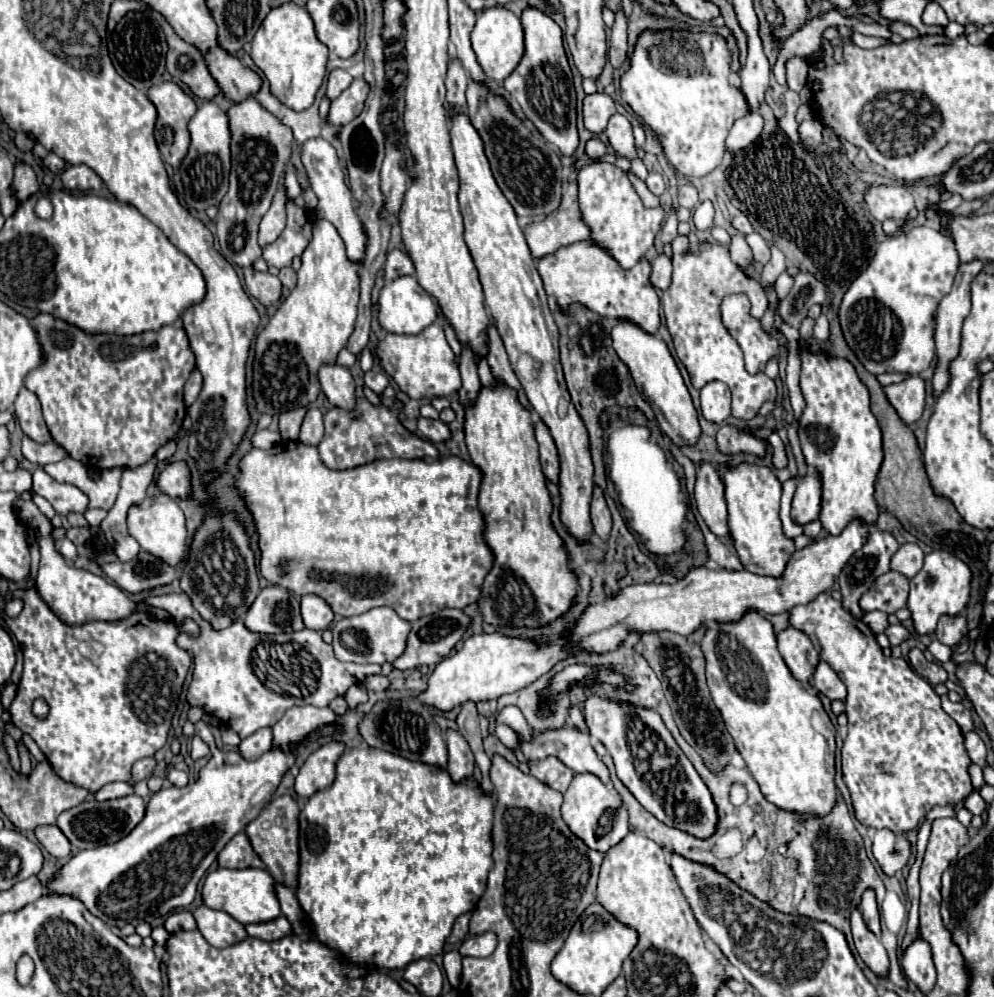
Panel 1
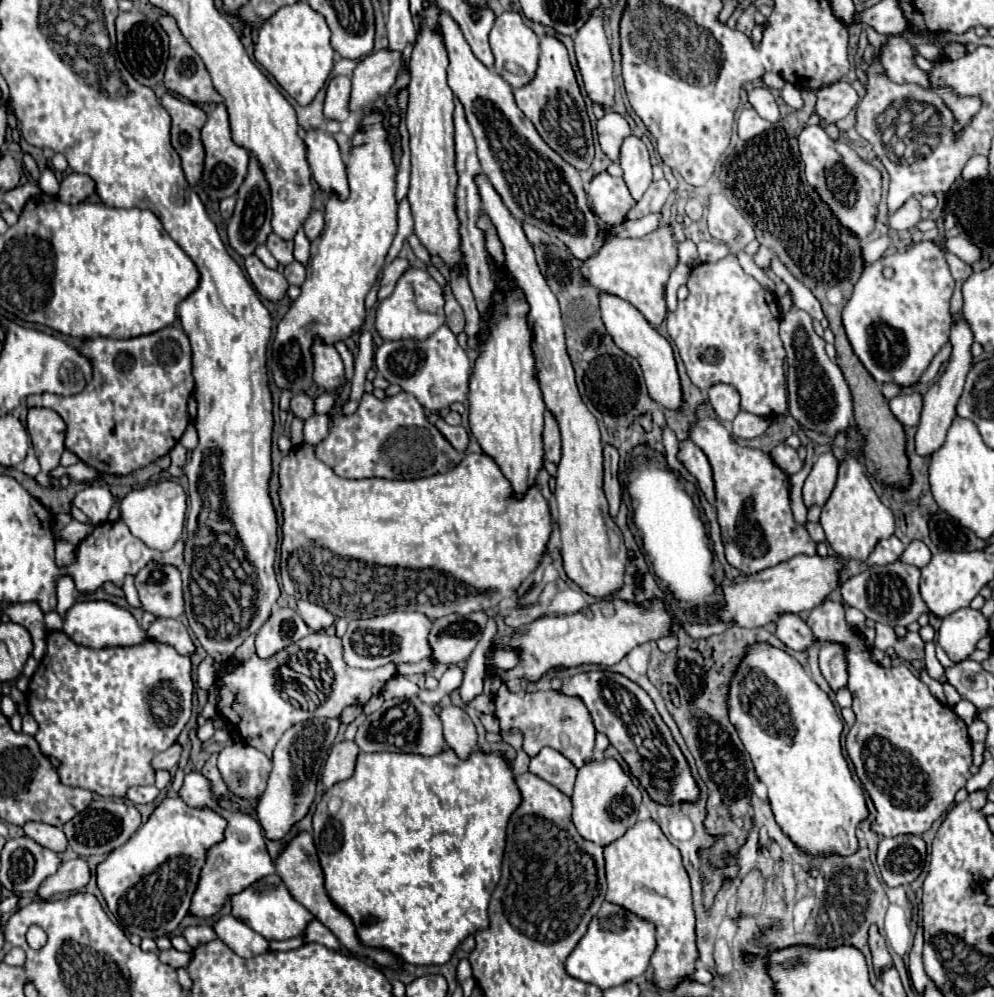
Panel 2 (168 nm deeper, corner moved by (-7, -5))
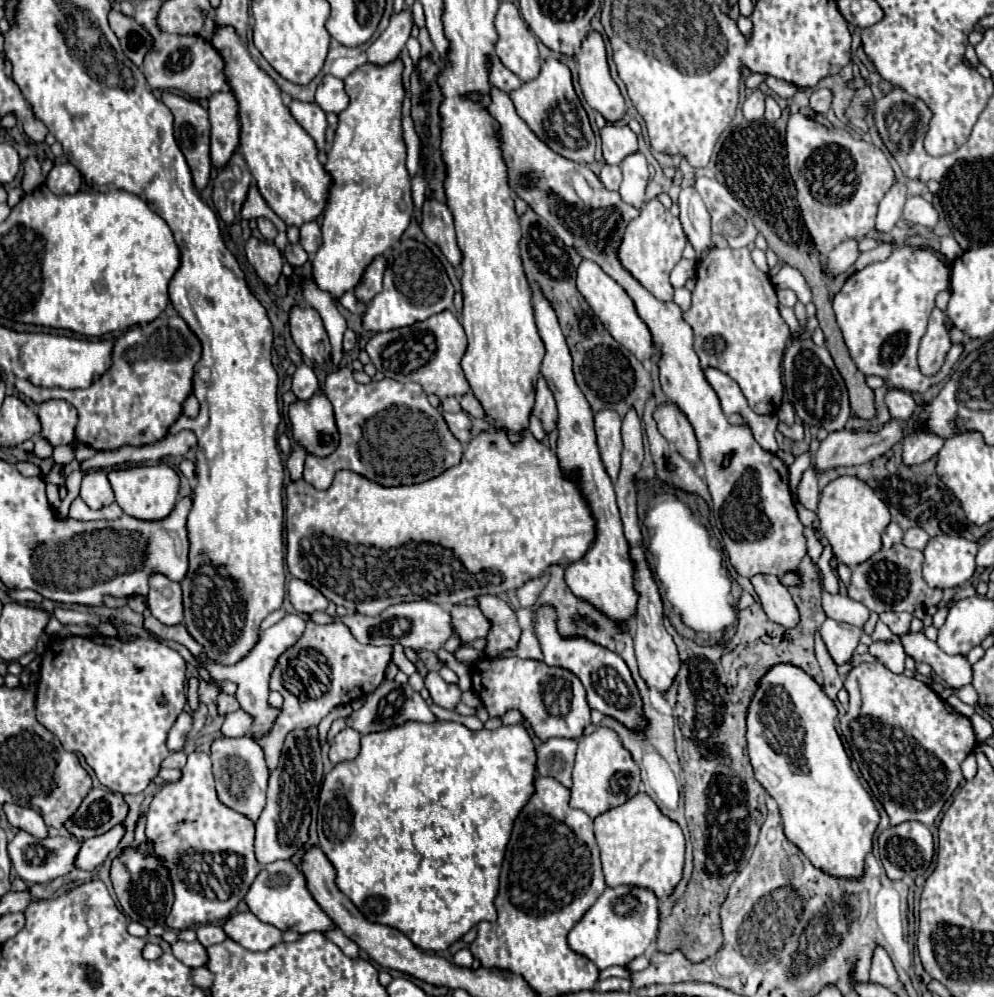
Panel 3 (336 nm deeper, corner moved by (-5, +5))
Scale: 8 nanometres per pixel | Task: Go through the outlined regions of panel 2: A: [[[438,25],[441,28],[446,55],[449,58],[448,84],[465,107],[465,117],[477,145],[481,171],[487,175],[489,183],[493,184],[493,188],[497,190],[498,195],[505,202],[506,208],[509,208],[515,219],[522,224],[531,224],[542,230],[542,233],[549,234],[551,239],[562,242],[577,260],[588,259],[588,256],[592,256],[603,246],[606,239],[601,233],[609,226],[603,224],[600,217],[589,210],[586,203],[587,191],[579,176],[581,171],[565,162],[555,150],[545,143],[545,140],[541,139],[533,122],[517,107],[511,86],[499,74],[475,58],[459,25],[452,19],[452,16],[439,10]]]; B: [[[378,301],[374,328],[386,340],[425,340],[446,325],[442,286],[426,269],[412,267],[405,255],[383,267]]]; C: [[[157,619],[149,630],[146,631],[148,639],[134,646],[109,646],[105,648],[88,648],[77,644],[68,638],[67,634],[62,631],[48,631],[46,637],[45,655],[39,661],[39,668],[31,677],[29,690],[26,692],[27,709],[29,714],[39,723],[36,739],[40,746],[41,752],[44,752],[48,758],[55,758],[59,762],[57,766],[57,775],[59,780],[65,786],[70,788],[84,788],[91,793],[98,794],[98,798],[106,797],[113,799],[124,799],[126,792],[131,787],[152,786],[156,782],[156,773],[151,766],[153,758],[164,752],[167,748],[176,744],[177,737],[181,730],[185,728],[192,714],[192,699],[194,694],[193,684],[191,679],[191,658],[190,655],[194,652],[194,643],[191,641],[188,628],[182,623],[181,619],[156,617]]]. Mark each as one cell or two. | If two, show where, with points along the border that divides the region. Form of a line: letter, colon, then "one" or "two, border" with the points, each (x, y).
A: one
B: two, border (412, 267), (396, 282), (392, 291), (379, 302)
C: two, border (148, 637), (150, 636), (158, 641), (168, 643), (180, 653), (189, 655)

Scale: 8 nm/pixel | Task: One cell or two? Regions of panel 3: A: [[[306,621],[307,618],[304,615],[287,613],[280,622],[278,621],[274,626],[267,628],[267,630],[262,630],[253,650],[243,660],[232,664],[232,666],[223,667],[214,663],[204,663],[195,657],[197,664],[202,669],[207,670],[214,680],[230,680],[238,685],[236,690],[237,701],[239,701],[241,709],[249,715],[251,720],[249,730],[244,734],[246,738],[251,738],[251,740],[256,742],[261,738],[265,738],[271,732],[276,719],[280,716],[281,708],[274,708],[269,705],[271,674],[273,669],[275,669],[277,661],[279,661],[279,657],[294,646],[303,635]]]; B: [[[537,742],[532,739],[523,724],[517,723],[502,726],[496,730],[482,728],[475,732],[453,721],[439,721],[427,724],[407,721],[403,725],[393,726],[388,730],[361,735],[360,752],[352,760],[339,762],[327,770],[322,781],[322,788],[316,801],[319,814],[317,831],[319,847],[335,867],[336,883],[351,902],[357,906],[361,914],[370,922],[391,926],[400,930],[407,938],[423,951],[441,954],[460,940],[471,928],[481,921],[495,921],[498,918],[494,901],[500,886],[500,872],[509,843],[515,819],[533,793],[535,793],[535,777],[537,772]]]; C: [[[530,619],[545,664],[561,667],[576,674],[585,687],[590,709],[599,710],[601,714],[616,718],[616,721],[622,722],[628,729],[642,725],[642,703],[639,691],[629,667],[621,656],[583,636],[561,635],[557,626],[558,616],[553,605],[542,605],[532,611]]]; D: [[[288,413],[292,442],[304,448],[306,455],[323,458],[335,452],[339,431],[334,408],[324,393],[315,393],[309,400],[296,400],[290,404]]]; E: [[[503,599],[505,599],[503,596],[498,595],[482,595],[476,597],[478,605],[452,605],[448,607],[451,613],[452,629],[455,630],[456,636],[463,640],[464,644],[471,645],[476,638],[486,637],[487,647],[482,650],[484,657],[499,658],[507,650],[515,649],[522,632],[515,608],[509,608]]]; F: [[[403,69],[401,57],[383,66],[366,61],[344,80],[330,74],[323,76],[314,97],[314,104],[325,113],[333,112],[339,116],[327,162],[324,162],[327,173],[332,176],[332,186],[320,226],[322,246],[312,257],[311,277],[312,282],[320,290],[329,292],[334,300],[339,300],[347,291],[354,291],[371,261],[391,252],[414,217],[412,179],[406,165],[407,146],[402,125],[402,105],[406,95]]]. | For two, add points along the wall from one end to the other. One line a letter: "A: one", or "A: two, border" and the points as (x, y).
A: one
B: one
C: one
D: one
E: two, border (478, 605), (477, 607), (492, 622), (486, 636)
F: two, border (343, 80), (343, 88), (348, 102), (338, 115)

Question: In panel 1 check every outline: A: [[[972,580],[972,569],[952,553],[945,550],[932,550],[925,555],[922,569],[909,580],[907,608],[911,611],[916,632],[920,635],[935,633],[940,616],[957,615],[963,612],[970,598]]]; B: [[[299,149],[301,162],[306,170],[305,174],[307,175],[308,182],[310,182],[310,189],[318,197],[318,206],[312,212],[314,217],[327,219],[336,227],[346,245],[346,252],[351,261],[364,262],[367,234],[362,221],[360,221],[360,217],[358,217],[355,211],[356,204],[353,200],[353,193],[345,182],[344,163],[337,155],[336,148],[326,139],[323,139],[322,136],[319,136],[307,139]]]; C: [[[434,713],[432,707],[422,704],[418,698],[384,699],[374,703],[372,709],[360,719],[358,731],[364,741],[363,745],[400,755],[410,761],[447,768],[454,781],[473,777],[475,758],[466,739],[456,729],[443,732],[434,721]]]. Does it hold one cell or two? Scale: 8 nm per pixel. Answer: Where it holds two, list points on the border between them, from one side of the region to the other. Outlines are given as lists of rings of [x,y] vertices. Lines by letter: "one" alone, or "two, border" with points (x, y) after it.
A: one
B: one
C: two, border (443, 732), (442, 735), (447, 751), (447, 767)

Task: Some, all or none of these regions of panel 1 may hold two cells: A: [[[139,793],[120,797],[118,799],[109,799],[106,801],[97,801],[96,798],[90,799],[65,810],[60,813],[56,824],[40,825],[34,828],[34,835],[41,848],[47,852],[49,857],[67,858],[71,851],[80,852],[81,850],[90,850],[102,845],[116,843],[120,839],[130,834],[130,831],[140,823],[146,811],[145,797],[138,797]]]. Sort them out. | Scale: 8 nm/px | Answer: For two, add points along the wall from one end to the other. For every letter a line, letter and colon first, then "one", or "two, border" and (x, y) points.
A: two, border (56, 824), (65, 837), (72, 849)

